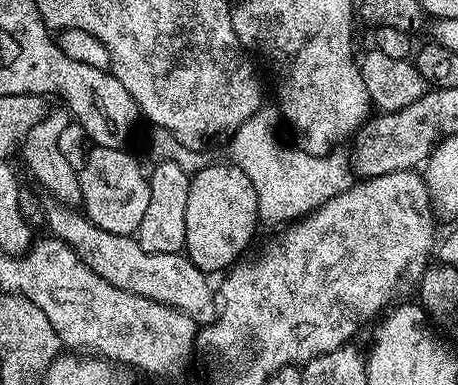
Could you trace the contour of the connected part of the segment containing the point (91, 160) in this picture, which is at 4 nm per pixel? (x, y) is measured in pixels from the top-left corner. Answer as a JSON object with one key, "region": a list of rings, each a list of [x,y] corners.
{"region":[[[96,146],[88,149],[85,164],[79,170],[81,177],[81,204],[83,205],[83,215],[95,226],[99,226],[103,230],[107,230],[111,234],[119,234],[120,236],[133,236],[137,231],[139,222],[143,222],[143,213],[147,211],[147,202],[151,202],[151,190],[149,189],[149,181],[147,179],[146,169],[141,169],[141,164],[135,157],[125,148],[98,148]]]}

